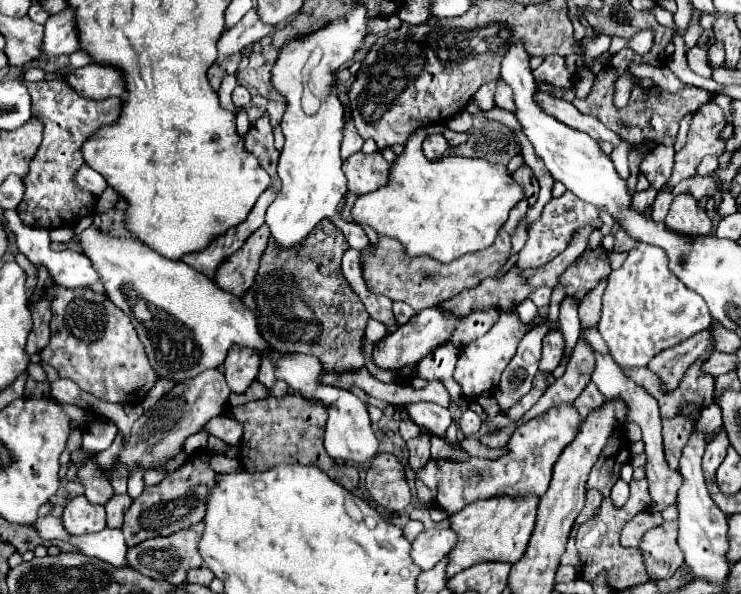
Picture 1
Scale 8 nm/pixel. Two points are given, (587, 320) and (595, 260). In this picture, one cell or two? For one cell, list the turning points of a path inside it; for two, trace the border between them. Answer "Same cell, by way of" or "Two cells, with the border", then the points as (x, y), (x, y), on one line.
Two cells, with the border (579, 301), (589, 290), (592, 290), (597, 285), (599, 280), (608, 279)

